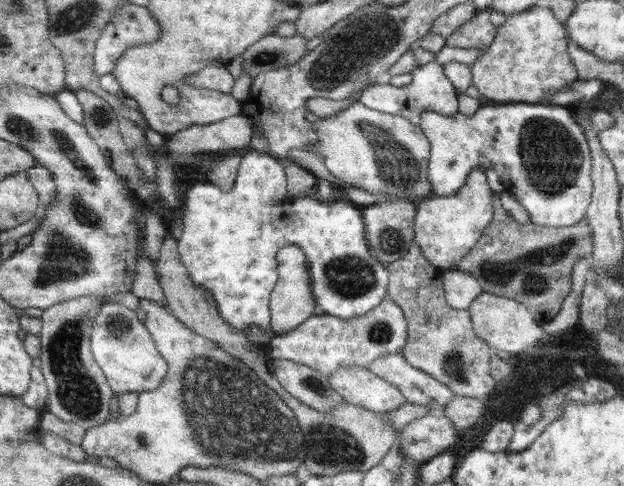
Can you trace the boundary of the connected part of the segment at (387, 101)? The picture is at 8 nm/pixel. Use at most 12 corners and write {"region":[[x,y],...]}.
{"region":[[435,59],[414,68],[412,83],[385,79],[359,103],[417,126],[420,112],[458,112],[458,93]]}

